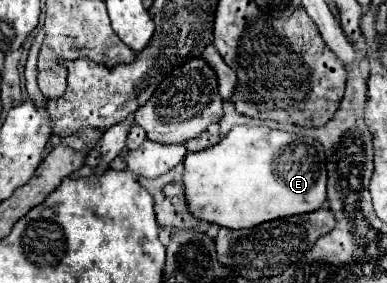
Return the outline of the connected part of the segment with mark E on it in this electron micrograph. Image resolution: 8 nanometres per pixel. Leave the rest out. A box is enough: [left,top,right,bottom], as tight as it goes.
[183,126,327,230]

